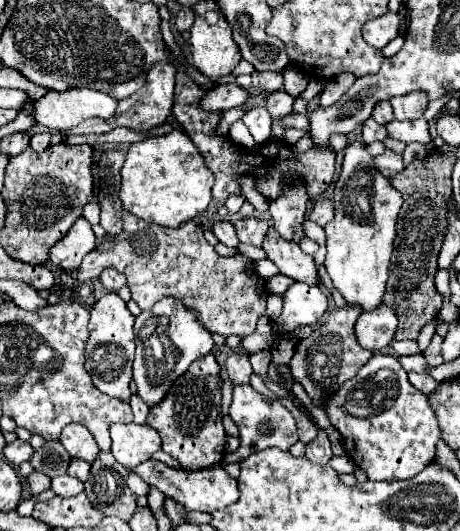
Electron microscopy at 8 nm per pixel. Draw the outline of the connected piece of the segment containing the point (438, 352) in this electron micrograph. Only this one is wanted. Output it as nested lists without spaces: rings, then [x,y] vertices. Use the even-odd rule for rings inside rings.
[[[440,334],[432,336],[432,340],[430,340],[430,344],[428,344],[426,352],[424,352],[430,366],[438,366],[438,364],[444,362],[444,358],[442,358],[442,342],[444,342],[444,338]]]

